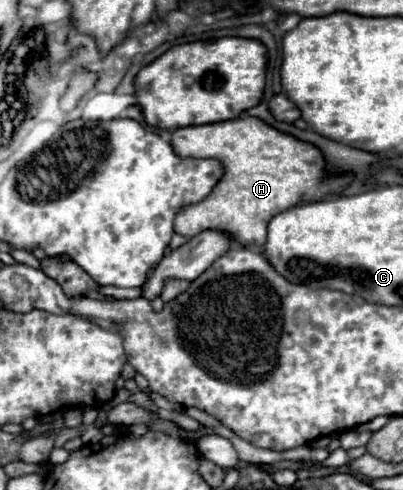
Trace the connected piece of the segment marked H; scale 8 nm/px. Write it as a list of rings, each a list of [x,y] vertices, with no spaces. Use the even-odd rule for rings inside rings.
[[[256,117],[180,127],[172,133],[170,145],[178,157],[216,159],[224,169],[222,179],[206,199],[182,207],[182,211],[174,217],[174,231],[186,237],[194,237],[204,229],[220,229],[230,233],[240,245],[262,245],[268,221],[282,209],[340,193],[350,183],[350,175],[326,175],[324,157],[314,145],[284,135]]]

